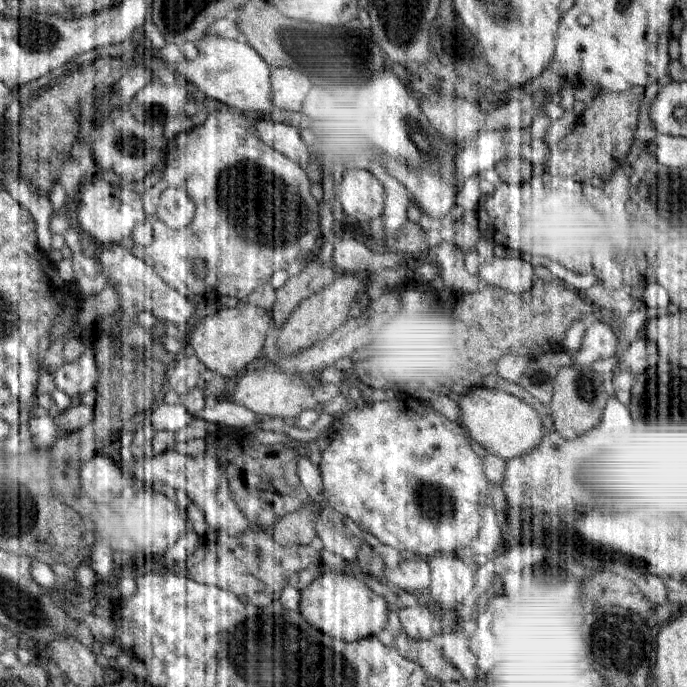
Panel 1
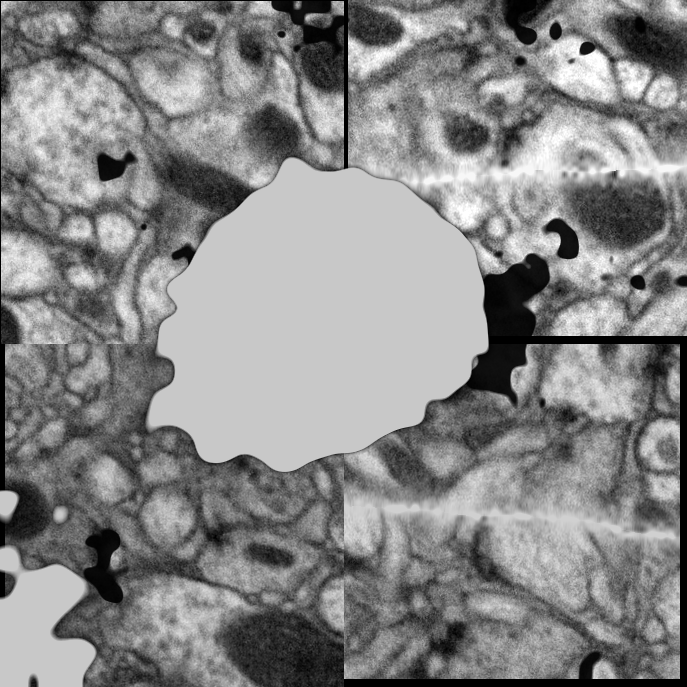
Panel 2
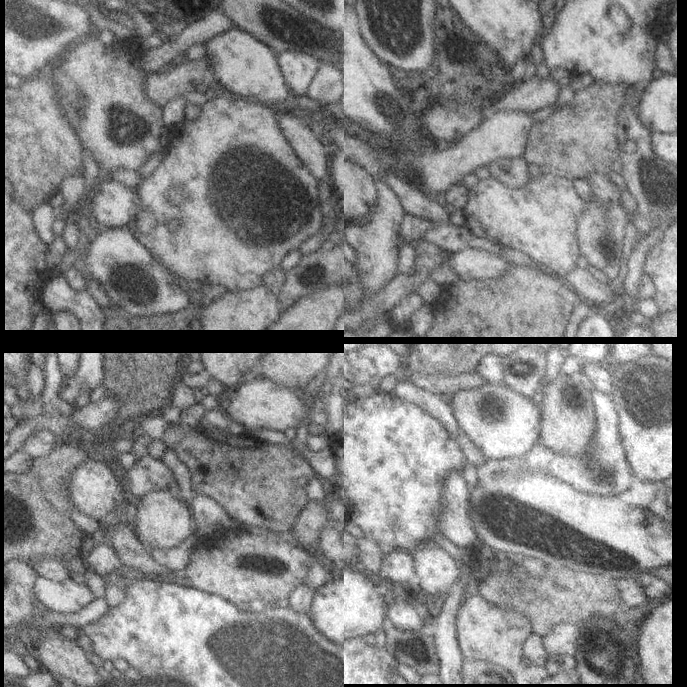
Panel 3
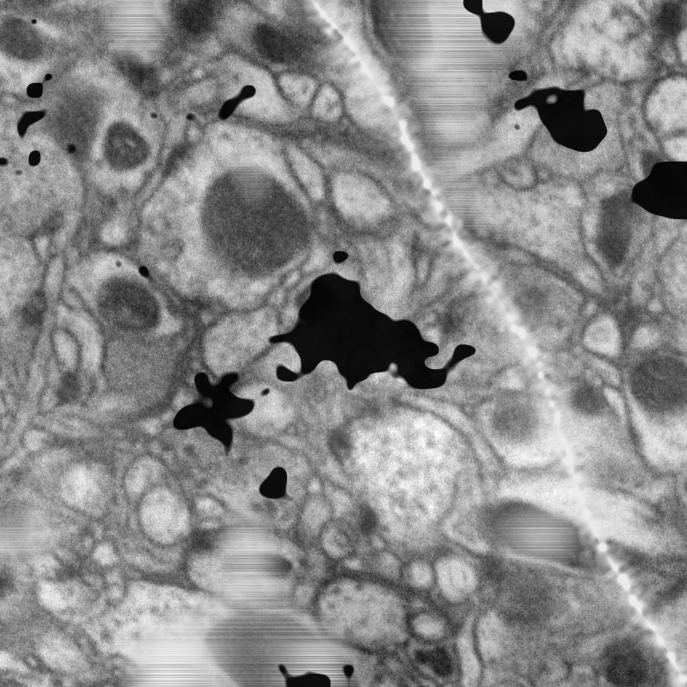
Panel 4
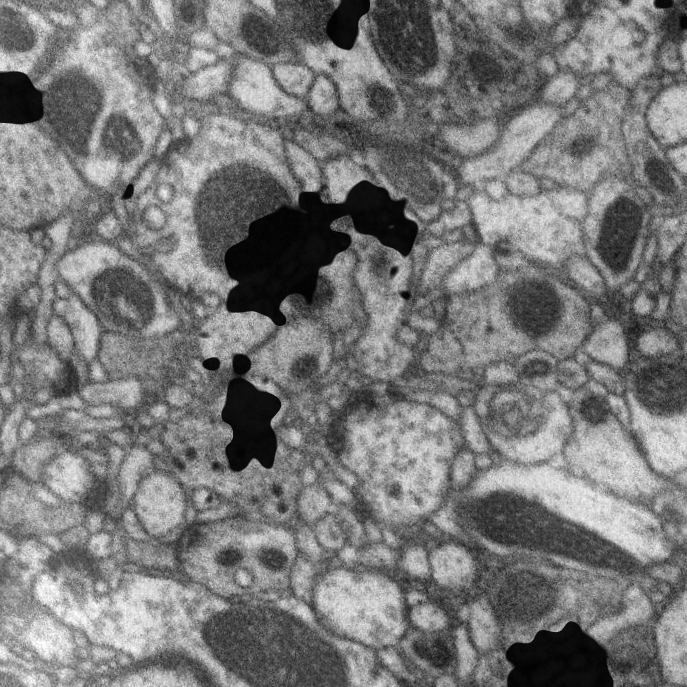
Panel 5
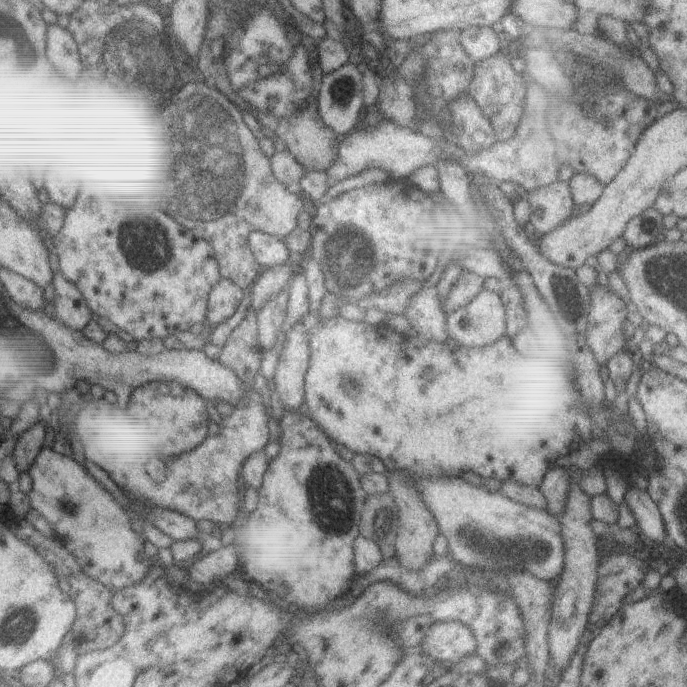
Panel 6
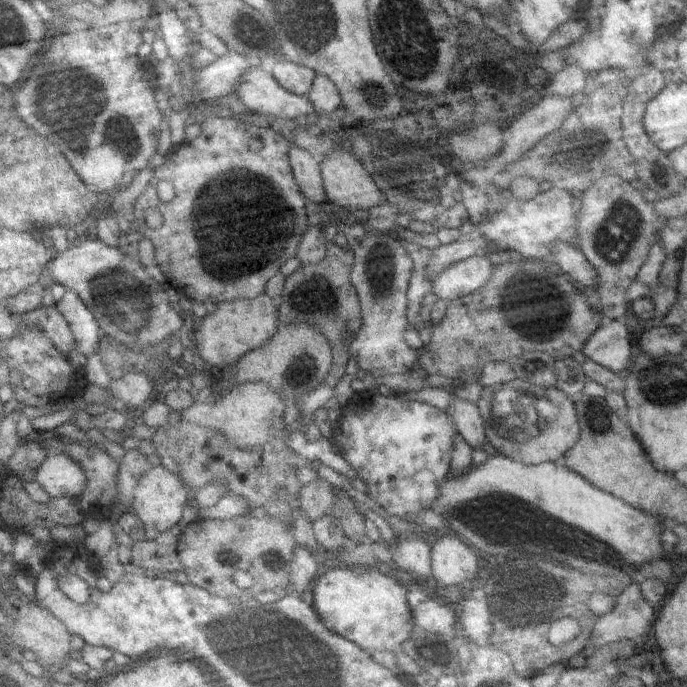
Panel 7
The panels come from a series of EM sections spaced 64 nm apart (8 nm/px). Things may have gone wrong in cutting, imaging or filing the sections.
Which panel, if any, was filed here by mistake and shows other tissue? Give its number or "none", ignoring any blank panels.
6

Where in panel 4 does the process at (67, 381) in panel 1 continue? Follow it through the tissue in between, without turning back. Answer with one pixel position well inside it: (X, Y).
(84, 329)

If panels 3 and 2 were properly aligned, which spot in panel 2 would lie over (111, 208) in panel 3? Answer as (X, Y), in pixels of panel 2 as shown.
(461, 213)

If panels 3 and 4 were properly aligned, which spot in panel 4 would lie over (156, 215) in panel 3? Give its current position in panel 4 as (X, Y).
(156, 237)

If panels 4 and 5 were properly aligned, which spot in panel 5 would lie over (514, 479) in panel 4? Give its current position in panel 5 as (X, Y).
(510, 471)

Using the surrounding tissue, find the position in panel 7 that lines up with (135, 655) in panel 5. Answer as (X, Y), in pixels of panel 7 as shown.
(135, 655)

